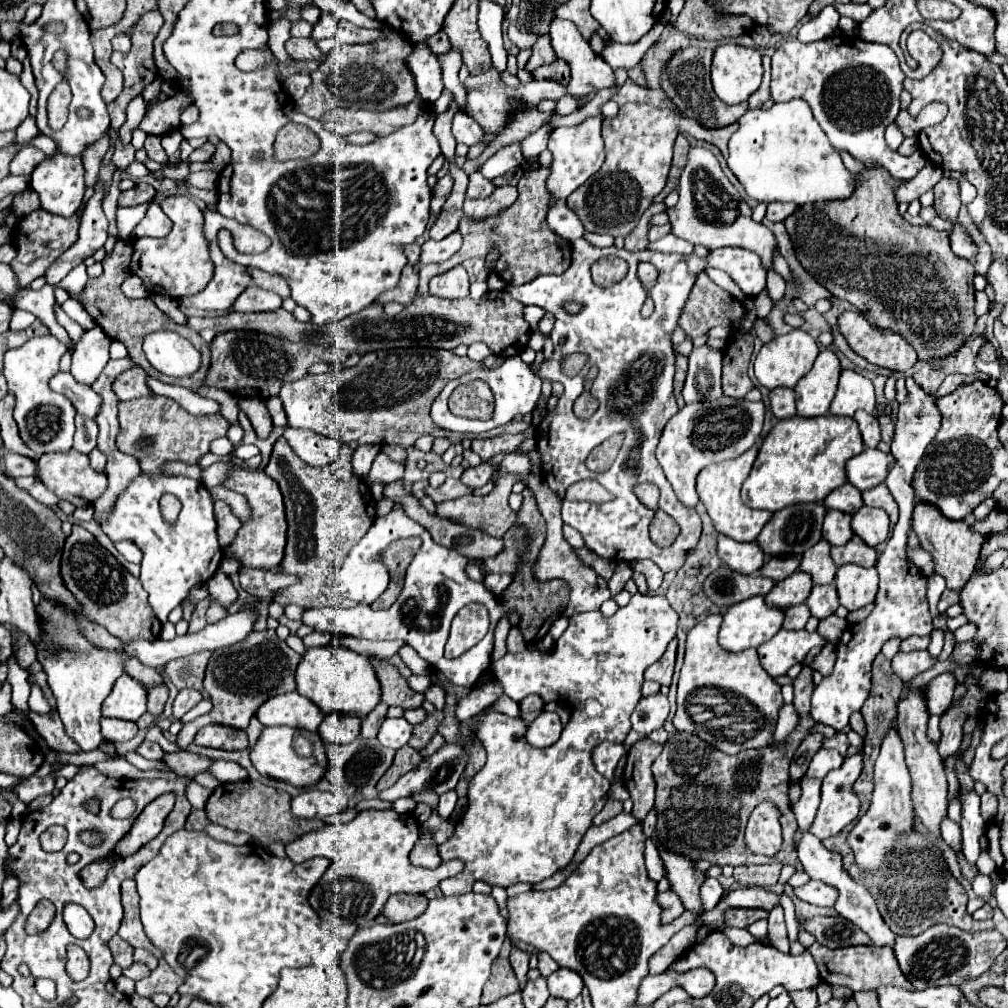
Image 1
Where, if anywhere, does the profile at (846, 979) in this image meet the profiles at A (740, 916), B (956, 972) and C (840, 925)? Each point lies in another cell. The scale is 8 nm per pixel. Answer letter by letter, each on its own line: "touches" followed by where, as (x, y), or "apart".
A: apart
B: touches (900, 968)
C: touches (842, 946)

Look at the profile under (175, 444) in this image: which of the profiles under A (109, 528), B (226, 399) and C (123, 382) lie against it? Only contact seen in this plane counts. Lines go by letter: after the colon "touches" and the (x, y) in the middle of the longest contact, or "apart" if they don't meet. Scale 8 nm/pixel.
A: touches (150, 475)
B: touches (225, 417)
C: touches (135, 397)

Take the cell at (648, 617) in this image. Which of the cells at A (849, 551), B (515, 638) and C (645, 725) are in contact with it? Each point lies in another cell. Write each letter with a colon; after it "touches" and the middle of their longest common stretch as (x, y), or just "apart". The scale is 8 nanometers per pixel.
A: apart
B: touches (517, 652)
C: touches (633, 710)

